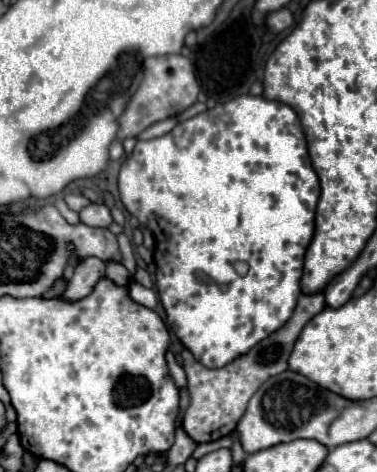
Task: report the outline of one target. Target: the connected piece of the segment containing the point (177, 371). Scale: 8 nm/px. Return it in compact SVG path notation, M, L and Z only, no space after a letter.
M167 351L167 365L169 365L169 373L171 373L175 385L177 385L177 387L185 387L185 383L187 383L185 371L177 365L177 361L175 361L175 357L173 357L171 351Z

